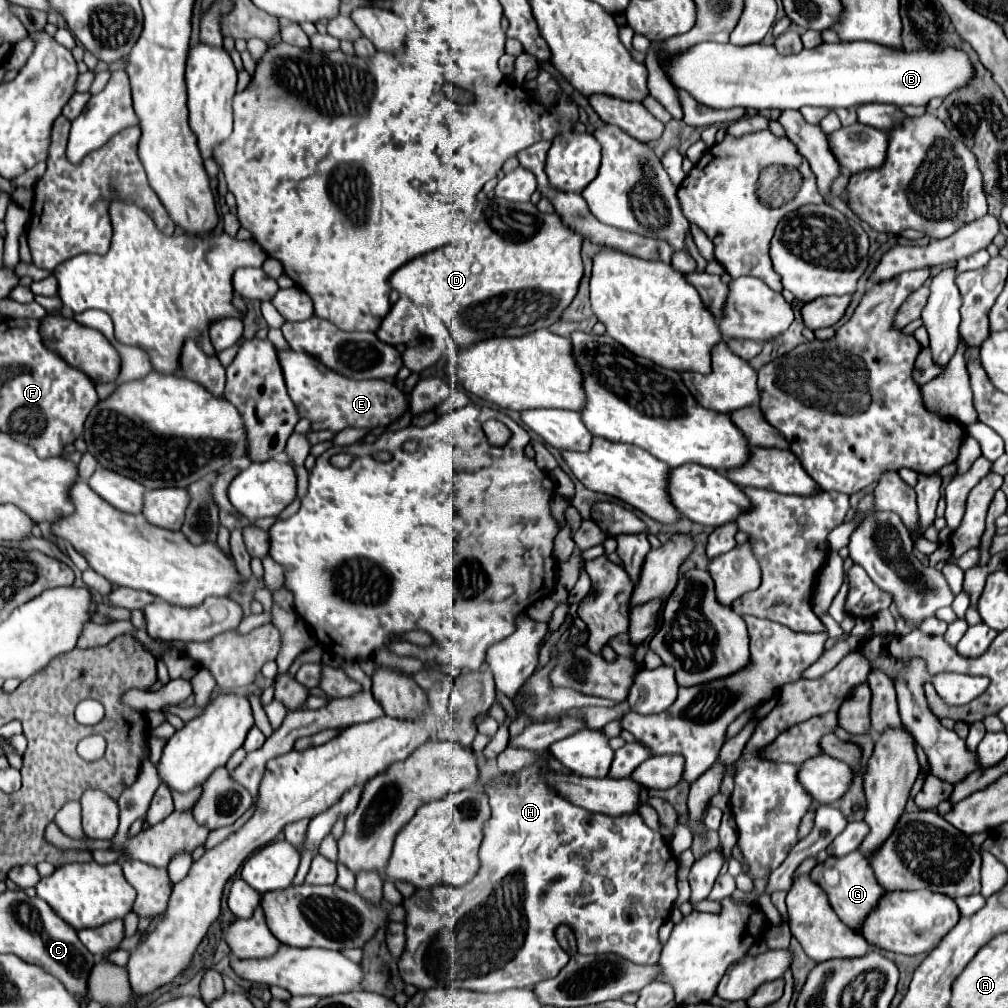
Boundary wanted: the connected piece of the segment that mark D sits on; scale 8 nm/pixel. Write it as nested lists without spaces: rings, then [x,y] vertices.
[[[488,198],[478,202],[474,210],[474,236],[470,242],[448,244],[410,260],[392,274],[390,286],[408,296],[423,314],[428,315],[429,311],[429,323],[425,323],[425,328],[434,327],[430,325],[434,325],[436,314],[446,324],[456,346],[464,350],[486,338],[524,336],[558,322],[562,310],[576,296],[582,278],[580,246],[582,238],[568,230],[558,214],[542,214],[530,202],[516,204],[504,198]]]

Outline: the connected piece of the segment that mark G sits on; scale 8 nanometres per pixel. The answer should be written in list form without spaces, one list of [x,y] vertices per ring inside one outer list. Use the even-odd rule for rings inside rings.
[[[852,852],[852,854],[844,856],[844,858],[832,858],[830,856],[830,858],[826,858],[826,862],[816,864],[814,870],[810,872],[810,876],[812,876],[812,880],[816,884],[820,884],[826,890],[826,894],[830,898],[830,904],[832,904],[834,912],[838,914],[838,918],[848,928],[852,928],[856,934],[860,934],[862,924],[864,924],[864,918],[868,918],[868,914],[878,906],[880,898],[884,898],[884,894],[886,894],[886,890],[878,884],[872,866],[866,862],[866,858],[862,858],[860,852]],[[828,868],[834,868],[834,870],[840,872],[840,882],[836,886],[832,886],[832,888],[824,880],[824,870],[828,870]]]

